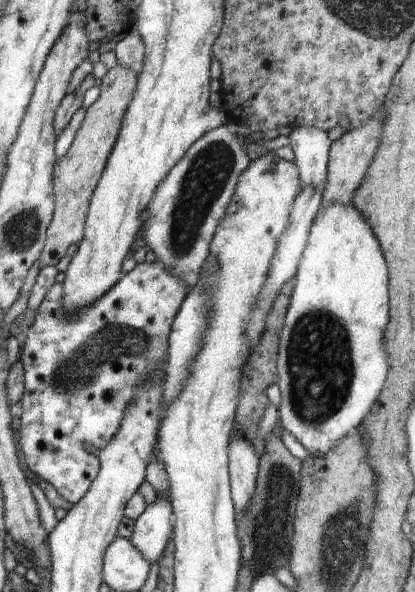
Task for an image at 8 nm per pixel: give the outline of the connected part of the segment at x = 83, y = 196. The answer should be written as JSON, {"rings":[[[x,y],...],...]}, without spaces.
{"rings":[[[118,64],[107,70],[100,82],[100,95],[92,105],[87,107],[84,120],[76,131],[72,146],[62,160],[57,160],[54,170],[54,219],[47,232],[46,246],[39,256],[40,270],[46,266],[56,266],[66,256],[66,250],[70,245],[82,240],[91,199],[94,198],[95,189],[106,168],[108,157],[116,144],[120,122],[134,96],[137,78],[136,72]]]}

